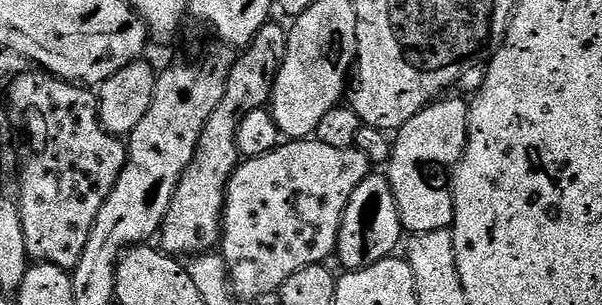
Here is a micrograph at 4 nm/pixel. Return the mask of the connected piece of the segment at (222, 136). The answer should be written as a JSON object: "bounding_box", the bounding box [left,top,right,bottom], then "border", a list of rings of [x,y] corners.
{"bounding_box":[160,23,287,258],"border":[[[266,23],[256,34],[256,38],[252,38],[249,46],[239,55],[243,56],[239,60],[237,57],[231,63],[228,82],[224,86],[224,98],[220,98],[220,106],[212,110],[212,118],[208,118],[196,142],[192,162],[188,170],[184,170],[172,194],[170,208],[162,219],[160,248],[175,258],[193,258],[201,253],[209,253],[219,243],[226,187],[230,175],[240,163],[238,127],[242,117],[252,114],[252,110],[266,108],[269,105],[270,93],[274,90],[274,76],[286,53],[287,29],[274,23]]]}

